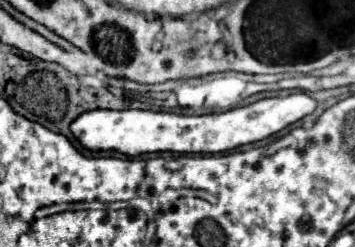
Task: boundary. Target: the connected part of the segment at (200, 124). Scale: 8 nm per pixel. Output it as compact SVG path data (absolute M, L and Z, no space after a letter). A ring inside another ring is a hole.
M296 92L288 96L262 98L242 108L234 108L220 114L204 114L204 116L184 116L174 112L150 112L150 110L90 110L88 114L80 114L76 122L72 122L72 134L86 146L88 150L118 150L126 156L138 156L146 152L178 152L178 154L218 154L228 152L244 144L252 144L264 140L282 128L302 120L304 116L316 110L316 100L306 92Z

